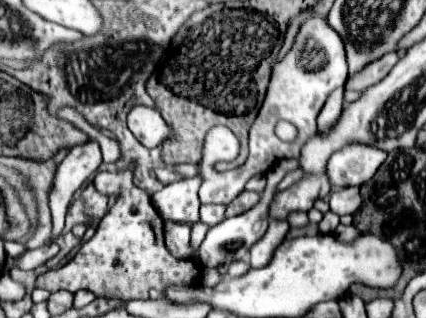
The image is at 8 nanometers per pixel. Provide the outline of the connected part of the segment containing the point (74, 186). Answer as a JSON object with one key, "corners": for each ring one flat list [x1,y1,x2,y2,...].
{"corners":[[90,140,88,144,72,148,66,158,58,164,52,188,48,192,48,204,52,212,52,234,49,244,62,233,65,225,66,210,72,202,72,196,82,184,98,170,102,164,102,154,98,142]]}

